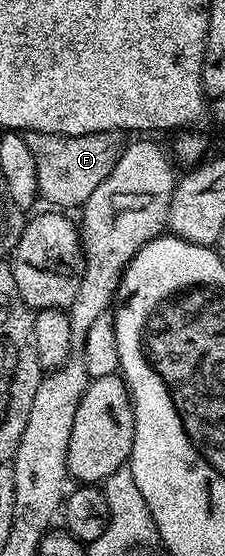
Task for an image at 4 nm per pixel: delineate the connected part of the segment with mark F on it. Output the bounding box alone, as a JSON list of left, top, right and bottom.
[23,131,125,210]

